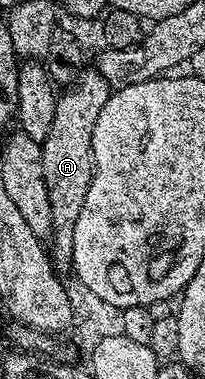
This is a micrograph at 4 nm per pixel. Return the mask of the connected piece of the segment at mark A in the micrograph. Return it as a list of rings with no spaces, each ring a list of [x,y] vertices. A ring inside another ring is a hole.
[[[90,66],[87,72],[79,71],[77,73],[79,84],[75,88],[70,88],[66,93],[59,95],[56,102],[56,114],[53,119],[52,128],[48,132],[48,136],[45,141],[41,143],[42,153],[44,154],[44,182],[48,186],[48,198],[52,202],[52,226],[54,227],[52,233],[52,241],[54,240],[54,245],[49,245],[48,252],[54,261],[54,267],[58,270],[63,270],[62,268],[69,269],[73,265],[74,259],[72,258],[72,238],[74,237],[74,227],[76,226],[76,218],[80,218],[80,210],[84,206],[84,194],[88,194],[88,186],[92,182],[92,174],[94,173],[94,155],[91,154],[92,150],[92,130],[96,130],[96,118],[100,118],[100,110],[104,110],[104,102],[108,102],[108,98],[111,94],[111,87],[107,80],[104,79],[102,75],[99,74],[97,67]]]

